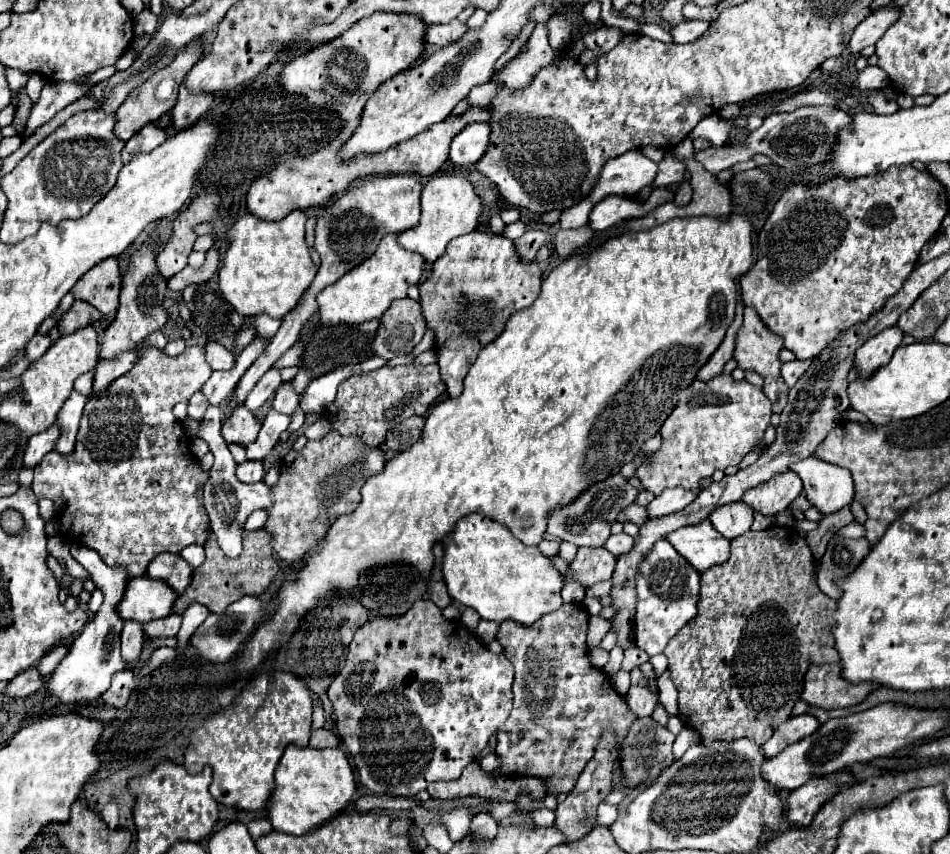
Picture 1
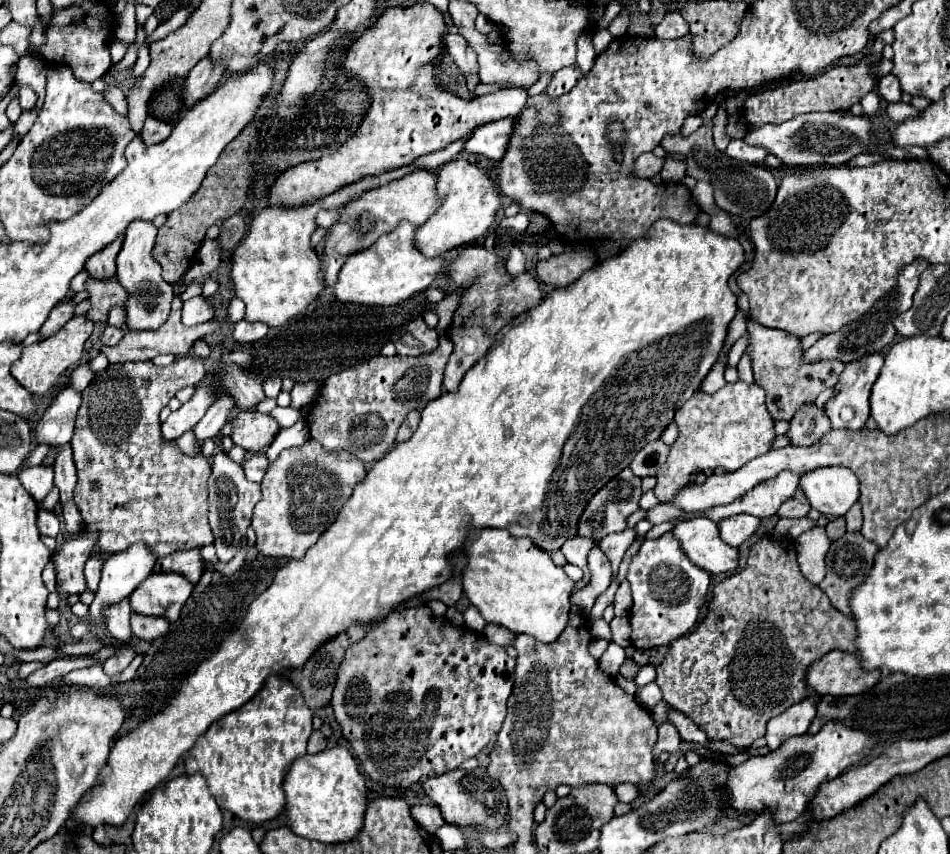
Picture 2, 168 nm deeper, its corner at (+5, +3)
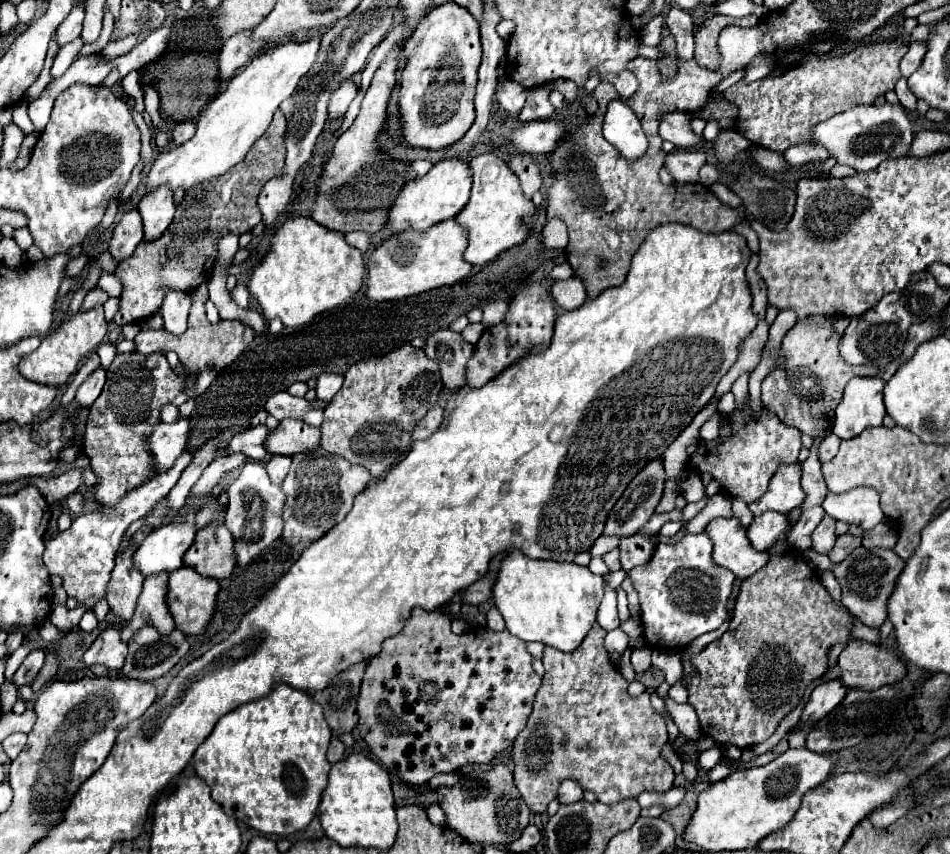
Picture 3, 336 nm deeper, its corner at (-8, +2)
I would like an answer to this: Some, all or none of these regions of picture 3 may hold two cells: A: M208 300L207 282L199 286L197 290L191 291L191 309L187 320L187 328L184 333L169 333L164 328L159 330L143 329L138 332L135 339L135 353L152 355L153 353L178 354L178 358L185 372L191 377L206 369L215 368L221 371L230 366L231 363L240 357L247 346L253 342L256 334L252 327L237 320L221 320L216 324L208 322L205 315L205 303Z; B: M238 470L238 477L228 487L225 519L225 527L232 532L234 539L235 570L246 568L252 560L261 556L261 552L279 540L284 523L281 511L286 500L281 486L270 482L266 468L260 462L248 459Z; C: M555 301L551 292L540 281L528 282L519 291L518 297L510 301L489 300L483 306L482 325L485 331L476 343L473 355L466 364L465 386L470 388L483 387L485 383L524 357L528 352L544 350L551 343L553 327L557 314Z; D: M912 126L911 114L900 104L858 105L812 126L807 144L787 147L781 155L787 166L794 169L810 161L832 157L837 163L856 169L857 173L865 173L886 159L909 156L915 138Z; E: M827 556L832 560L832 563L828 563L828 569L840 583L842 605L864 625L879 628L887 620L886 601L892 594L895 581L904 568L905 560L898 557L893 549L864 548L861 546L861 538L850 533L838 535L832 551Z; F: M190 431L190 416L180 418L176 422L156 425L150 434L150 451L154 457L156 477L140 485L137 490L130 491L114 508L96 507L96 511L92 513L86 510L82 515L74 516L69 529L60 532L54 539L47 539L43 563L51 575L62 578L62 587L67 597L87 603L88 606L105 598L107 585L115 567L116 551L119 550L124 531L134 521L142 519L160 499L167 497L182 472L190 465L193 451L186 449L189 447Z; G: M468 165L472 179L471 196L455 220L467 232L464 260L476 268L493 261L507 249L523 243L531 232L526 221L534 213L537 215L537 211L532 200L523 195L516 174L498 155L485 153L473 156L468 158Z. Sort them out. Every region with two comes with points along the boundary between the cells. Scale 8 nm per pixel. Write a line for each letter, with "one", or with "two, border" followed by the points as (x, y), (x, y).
A: one
B: one
C: two, border (509, 301), (503, 317), (496, 324), (491, 324), (485, 328)
D: two, border (807, 144), (821, 146), (831, 156)
E: two, border (861, 546), (854, 548), (839, 562), (832, 563)
F: two, border (186, 449), (168, 469), (157, 474)
G: one

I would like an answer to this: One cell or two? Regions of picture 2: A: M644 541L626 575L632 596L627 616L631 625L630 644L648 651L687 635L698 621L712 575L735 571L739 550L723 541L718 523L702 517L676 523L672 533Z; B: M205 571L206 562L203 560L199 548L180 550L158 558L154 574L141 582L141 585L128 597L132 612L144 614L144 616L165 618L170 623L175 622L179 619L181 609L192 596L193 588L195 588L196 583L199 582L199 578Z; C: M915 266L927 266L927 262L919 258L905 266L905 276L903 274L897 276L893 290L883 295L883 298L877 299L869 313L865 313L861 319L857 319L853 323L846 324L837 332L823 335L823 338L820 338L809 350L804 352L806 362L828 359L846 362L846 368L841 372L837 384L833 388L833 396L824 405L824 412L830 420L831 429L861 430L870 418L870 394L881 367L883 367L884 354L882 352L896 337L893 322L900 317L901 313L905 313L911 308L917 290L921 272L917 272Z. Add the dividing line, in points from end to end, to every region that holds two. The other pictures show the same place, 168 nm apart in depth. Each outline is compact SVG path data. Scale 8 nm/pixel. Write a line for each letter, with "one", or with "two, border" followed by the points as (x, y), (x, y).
A: two, border (672, 532), (685, 554), (711, 575)
B: two, border (155, 570), (180, 573), (195, 584)
C: two, border (881, 353), (869, 353), (846, 363)

